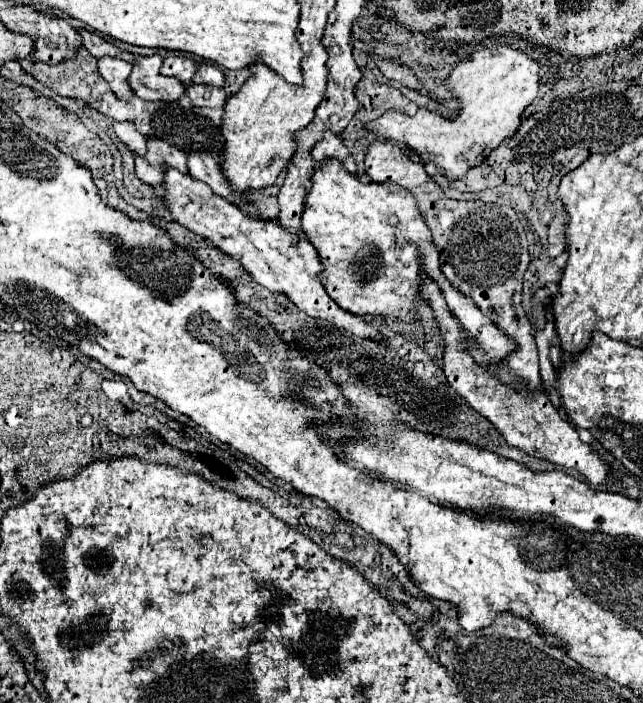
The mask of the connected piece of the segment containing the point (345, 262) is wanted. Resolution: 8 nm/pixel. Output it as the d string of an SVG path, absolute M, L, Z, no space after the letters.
M327 159L319 167L315 167L311 175L311 183L313 185L311 185L311 191L307 193L305 209L301 215L301 227L305 237L317 249L319 259L323 263L323 271L319 273L319 279L323 279L323 287L327 295L339 307L355 315L379 315L379 317L397 317L403 321L411 321L413 299L419 295L419 285L421 285L421 281L417 279L419 275L417 257L419 257L419 261L425 263L427 275L435 279L435 283L441 287L451 313L465 325L471 341L479 345L481 351L473 351L473 357L477 359L477 363L487 365L491 361L501 361L505 359L507 353L515 349L515 343L509 337L505 337L493 325L493 321L489 321L479 311L479 307L469 297L463 297L459 291L455 291L455 287L443 277L443 273L439 271L439 253L431 241L431 233L409 191L405 191L395 183L361 183L337 159Z

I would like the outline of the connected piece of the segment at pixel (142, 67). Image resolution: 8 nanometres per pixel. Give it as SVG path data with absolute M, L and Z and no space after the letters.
M161 55L141 57L131 73L129 85L139 99L147 101L177 101L187 93L187 85L175 77L163 77L159 73L163 63Z

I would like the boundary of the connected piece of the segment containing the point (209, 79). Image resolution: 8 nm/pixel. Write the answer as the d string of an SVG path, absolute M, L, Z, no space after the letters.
M203 63L199 65L193 83L201 83L201 85L213 85L213 87L223 87L225 85L225 75L219 67L211 65L211 63Z

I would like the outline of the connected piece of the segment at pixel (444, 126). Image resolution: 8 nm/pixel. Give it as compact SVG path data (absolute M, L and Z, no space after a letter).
M513 47L483 49L483 51L476 51L473 55L469 55L465 61L461 61L445 79L447 91L459 101L459 109L453 117L445 117L443 113L429 111L425 107L419 107L413 117L407 113L389 109L375 121L365 123L365 129L367 133L375 137L407 141L407 147L413 149L421 157L421 163L433 163L451 181L463 179L467 171L471 171L473 167L485 161L485 159L479 159L483 151L493 151L503 139L515 133L523 109L537 97L537 83L539 83L539 65L533 59L529 59L523 51L517 51Z

